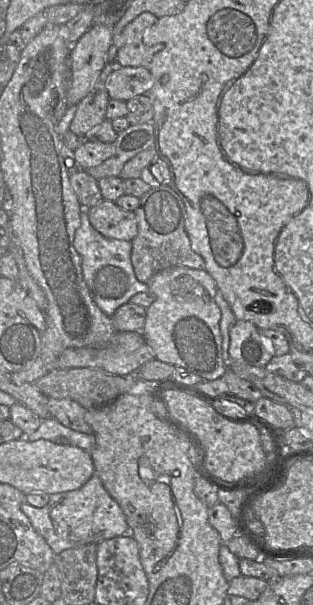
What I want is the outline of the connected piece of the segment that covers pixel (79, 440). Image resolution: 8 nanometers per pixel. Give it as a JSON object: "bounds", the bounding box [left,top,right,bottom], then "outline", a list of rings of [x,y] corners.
{"bounds":[19,417,95,451],"outline":[[[53,417],[41,419],[37,430],[31,434],[22,434],[19,441],[49,440],[58,444],[70,444],[90,451],[95,445],[94,434],[86,434],[73,430]]]}

